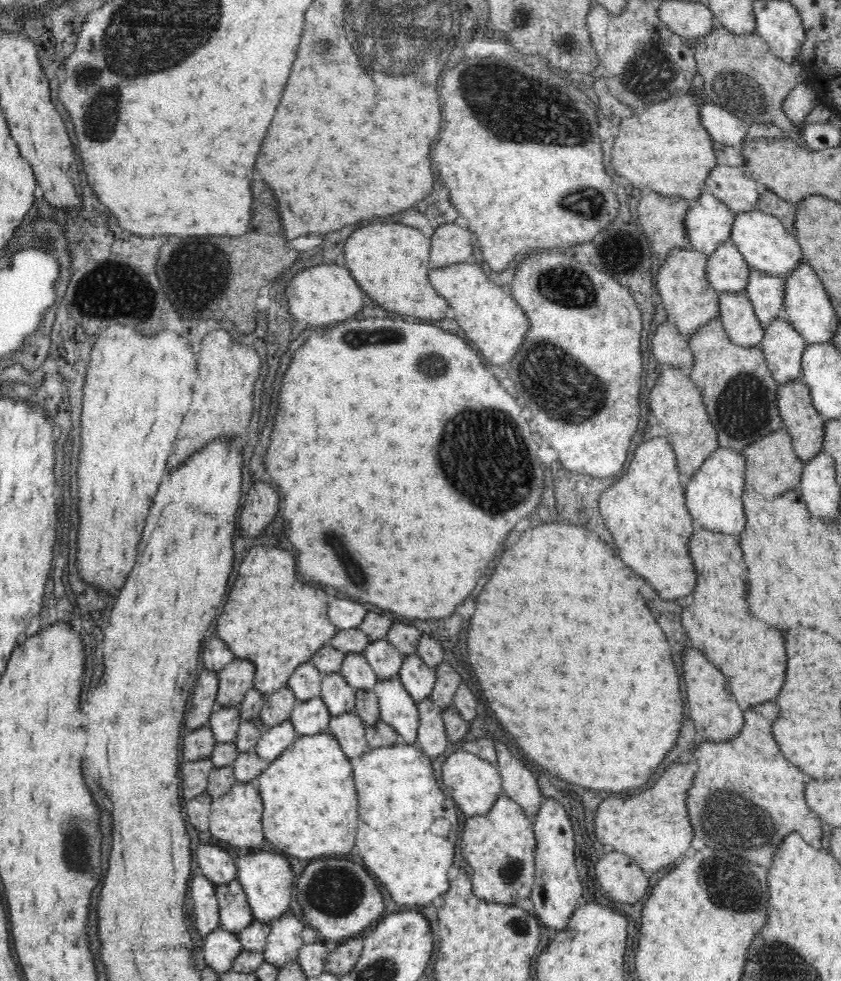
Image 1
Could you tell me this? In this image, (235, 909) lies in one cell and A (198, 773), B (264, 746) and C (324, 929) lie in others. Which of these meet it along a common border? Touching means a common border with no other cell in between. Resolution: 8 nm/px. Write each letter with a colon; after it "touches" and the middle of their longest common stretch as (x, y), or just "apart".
A: apart
B: apart
C: apart

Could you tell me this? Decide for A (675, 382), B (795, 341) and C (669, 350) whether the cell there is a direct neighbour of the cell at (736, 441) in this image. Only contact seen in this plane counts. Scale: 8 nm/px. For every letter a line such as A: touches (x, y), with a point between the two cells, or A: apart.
A: touches (705, 407)
B: touches (767, 366)
C: touches (692, 353)

